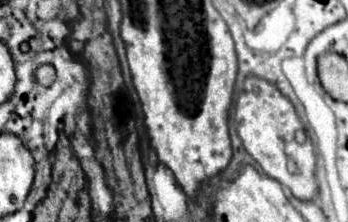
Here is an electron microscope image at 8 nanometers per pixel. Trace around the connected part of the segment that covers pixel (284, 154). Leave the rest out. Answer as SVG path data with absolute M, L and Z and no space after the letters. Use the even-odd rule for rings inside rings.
M249 75L235 103L235 123L243 147L265 175L283 183L297 199L315 199L315 149L313 145L301 145L295 141L295 131L299 131L303 123L297 117L293 103L275 85Z

